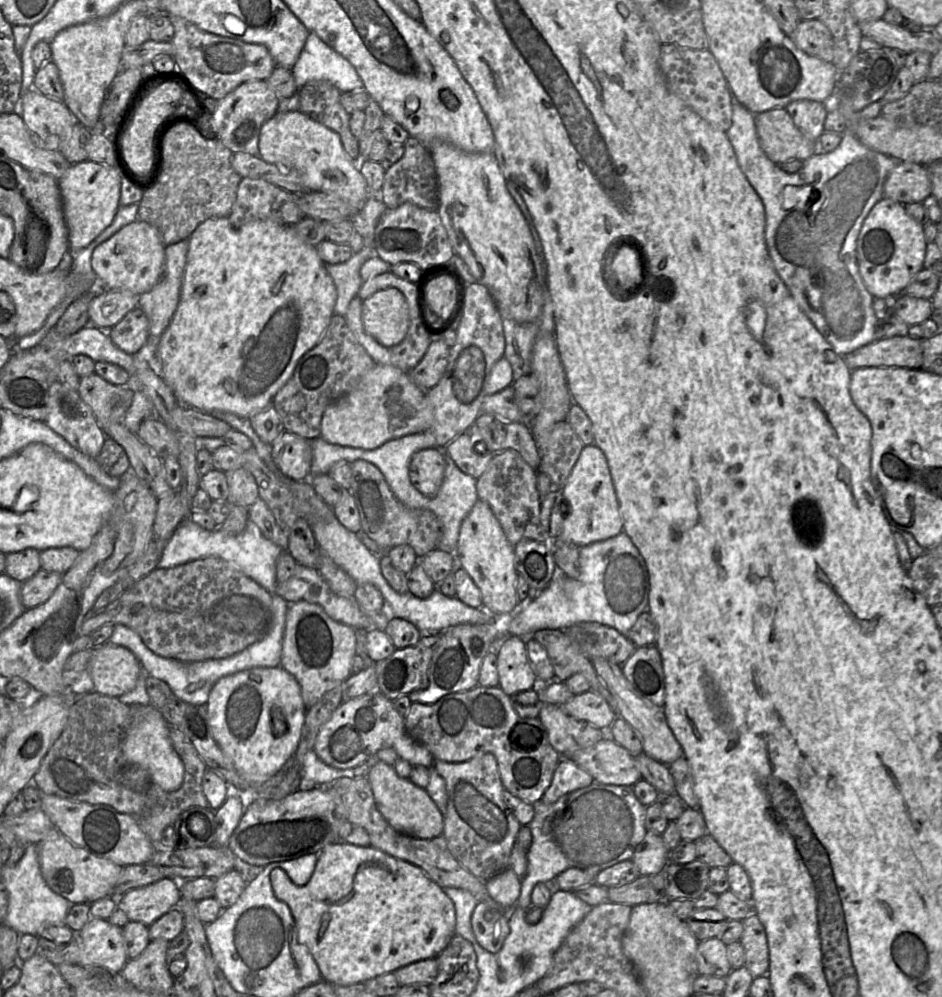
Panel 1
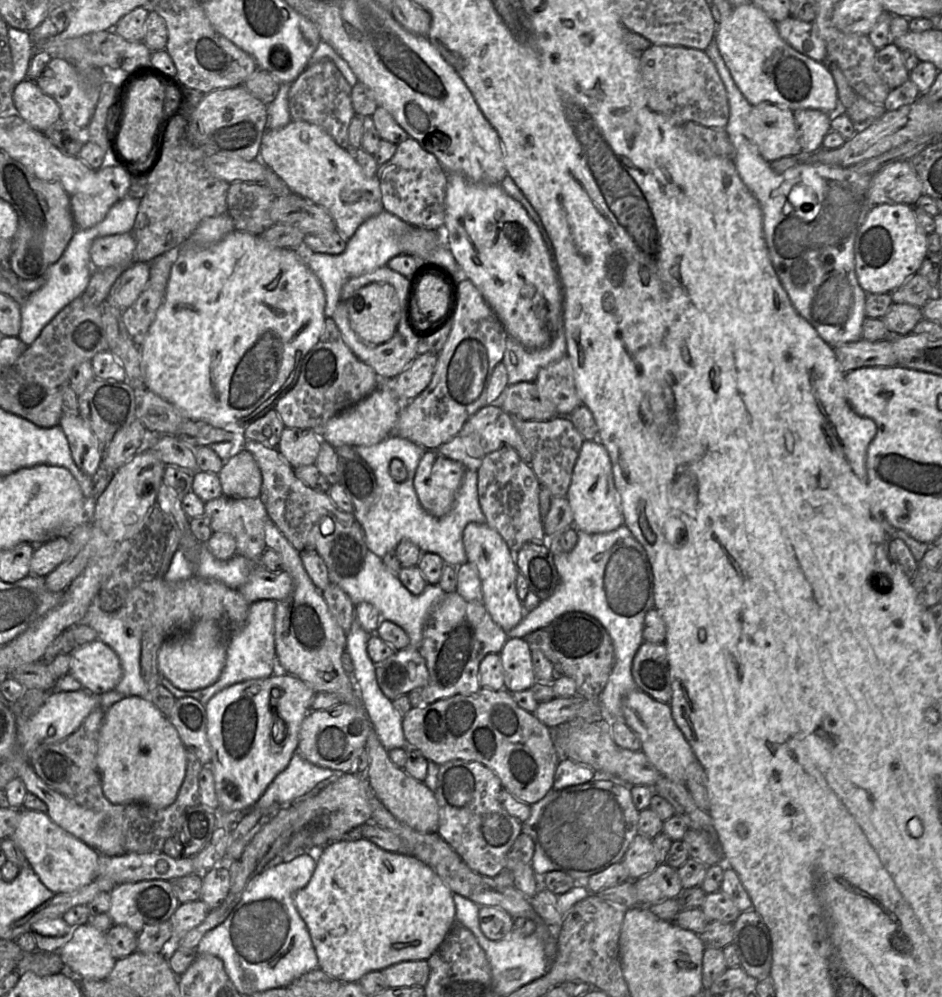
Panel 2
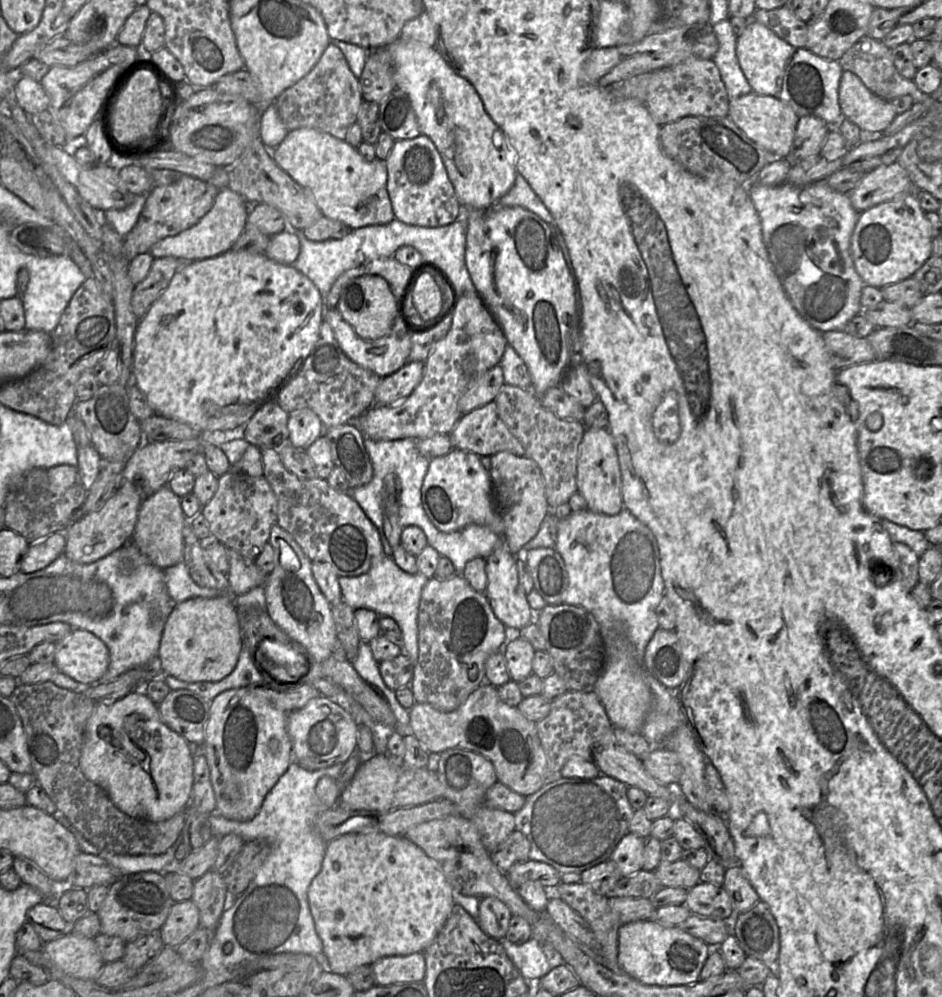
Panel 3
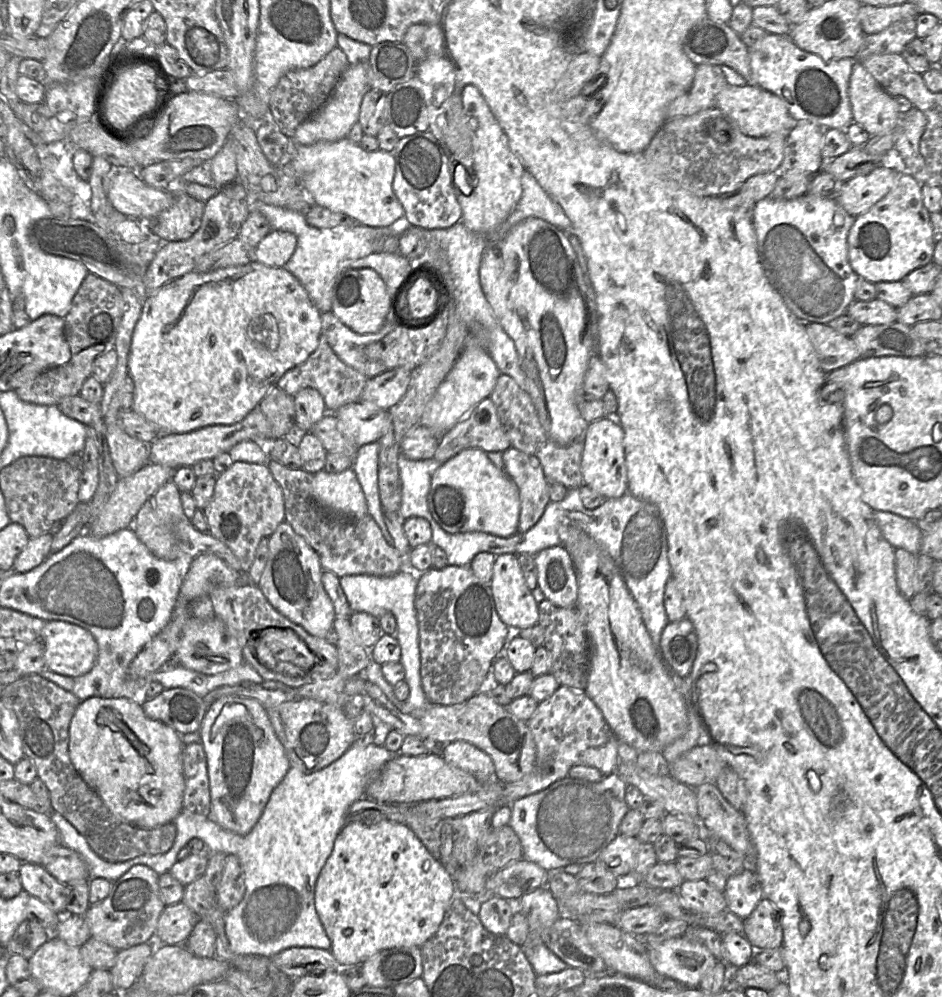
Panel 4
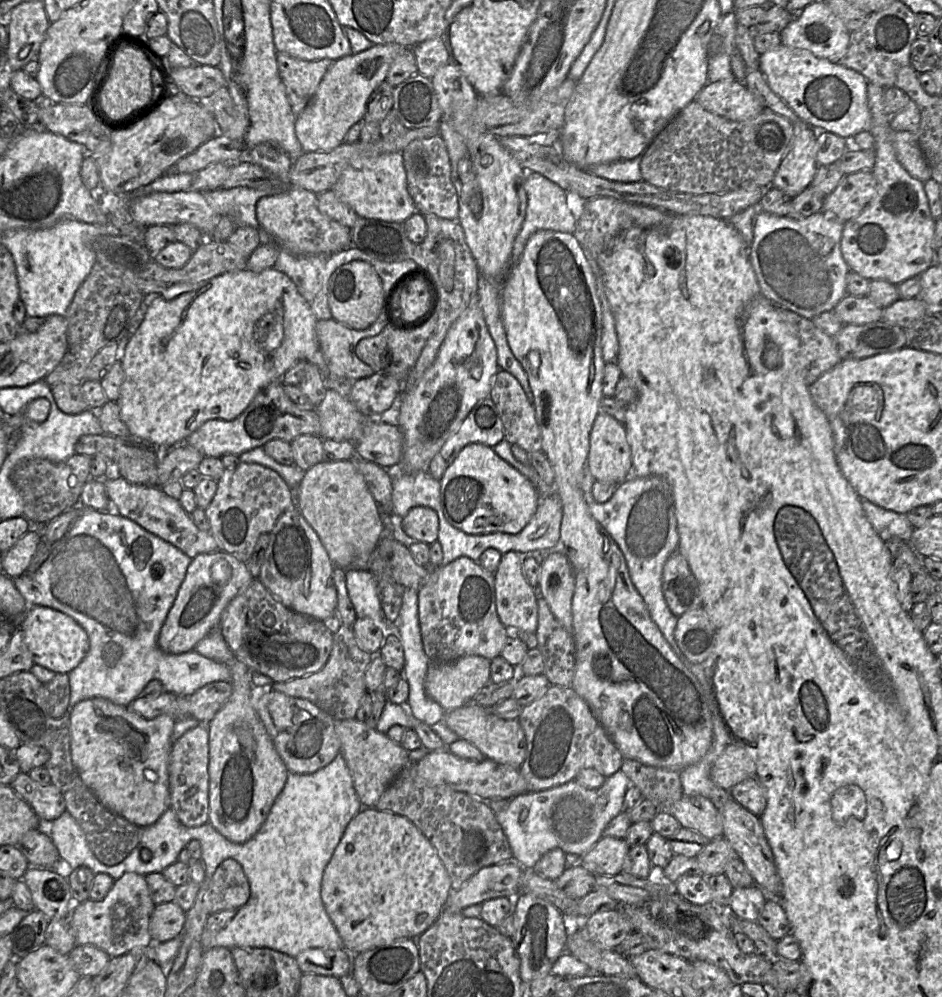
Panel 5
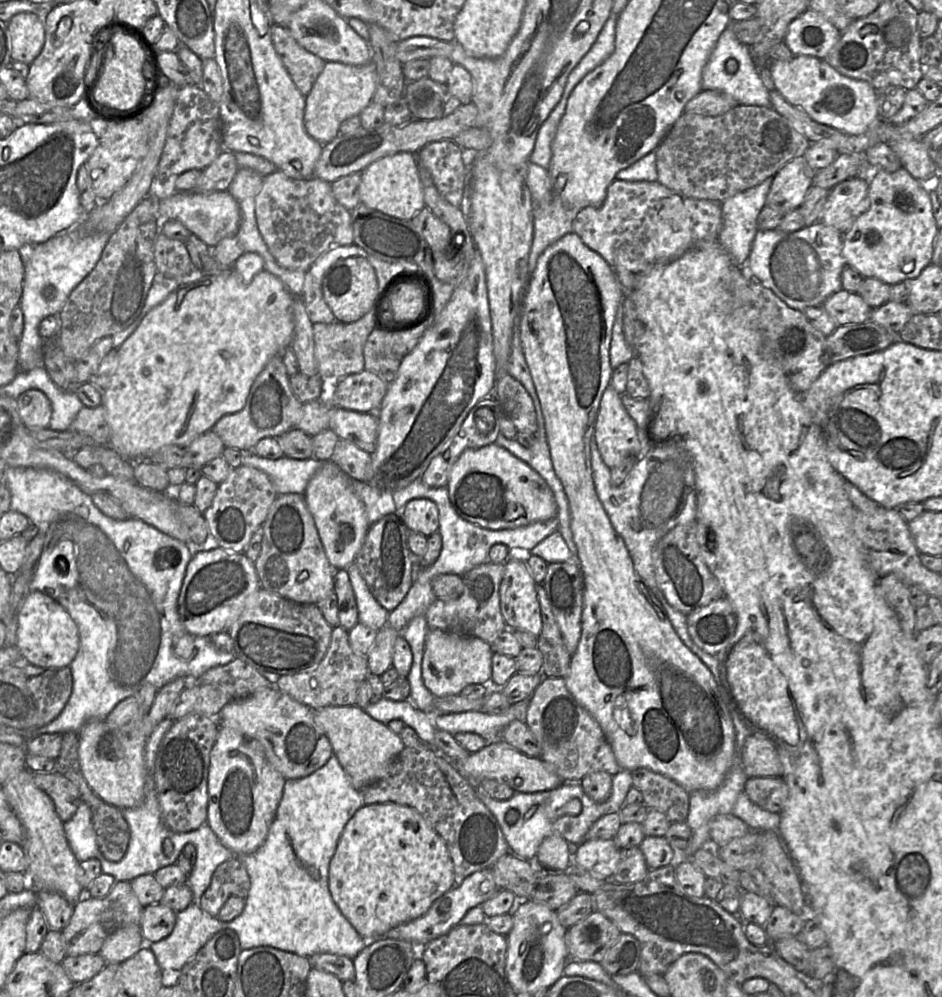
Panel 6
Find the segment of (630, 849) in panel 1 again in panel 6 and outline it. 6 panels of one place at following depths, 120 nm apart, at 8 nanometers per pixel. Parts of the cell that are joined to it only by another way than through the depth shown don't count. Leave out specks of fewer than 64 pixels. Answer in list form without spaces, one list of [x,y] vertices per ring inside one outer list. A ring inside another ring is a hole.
[[[621,769],[612,776],[610,797],[605,802],[598,803],[584,791],[578,782],[564,782],[559,787],[547,791],[533,793],[516,792],[508,800],[491,798],[479,783],[471,783],[476,790],[478,798],[497,819],[502,833],[510,847],[510,852],[524,860],[535,858],[542,841],[553,834],[560,835],[567,842],[580,845],[585,840],[585,835],[591,826],[598,819],[610,813],[618,813],[621,810],[624,806],[625,797],[629,789],[633,786],[631,772]],[[573,798],[581,801],[582,810],[578,815],[565,814],[565,805]],[[534,806],[537,807],[535,812],[525,821],[525,813]],[[511,809],[517,810],[519,813],[518,821],[513,825],[508,824],[506,821],[506,814]]]

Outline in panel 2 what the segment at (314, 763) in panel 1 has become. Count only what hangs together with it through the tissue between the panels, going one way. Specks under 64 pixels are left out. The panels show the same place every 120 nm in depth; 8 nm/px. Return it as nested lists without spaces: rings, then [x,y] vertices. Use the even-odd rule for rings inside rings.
[[[296,752],[287,768],[275,777],[254,807],[273,817],[320,782],[335,778],[338,774],[344,773],[316,766]]]

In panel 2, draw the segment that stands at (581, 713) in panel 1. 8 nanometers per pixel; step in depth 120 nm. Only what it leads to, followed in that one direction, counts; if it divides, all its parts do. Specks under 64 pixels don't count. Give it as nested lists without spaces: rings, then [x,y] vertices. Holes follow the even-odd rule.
[[[575,695],[568,698],[555,697],[547,702],[539,702],[533,714],[544,725],[551,728],[573,719],[585,698]]]

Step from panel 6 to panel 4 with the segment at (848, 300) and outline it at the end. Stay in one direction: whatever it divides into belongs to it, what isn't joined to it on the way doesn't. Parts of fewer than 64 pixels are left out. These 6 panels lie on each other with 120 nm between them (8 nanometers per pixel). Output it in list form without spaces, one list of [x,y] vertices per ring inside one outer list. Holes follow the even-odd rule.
[[[878,298],[869,301],[856,299],[846,313],[861,325],[884,325],[897,321],[897,308]]]

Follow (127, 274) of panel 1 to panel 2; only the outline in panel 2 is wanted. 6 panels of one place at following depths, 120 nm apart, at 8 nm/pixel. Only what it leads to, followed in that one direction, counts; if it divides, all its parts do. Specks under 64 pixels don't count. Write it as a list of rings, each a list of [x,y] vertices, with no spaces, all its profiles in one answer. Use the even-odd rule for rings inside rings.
[[[122,233],[96,238],[90,249],[90,257],[94,269],[106,268],[113,265],[130,265],[133,262],[133,253],[136,242],[132,233]]]

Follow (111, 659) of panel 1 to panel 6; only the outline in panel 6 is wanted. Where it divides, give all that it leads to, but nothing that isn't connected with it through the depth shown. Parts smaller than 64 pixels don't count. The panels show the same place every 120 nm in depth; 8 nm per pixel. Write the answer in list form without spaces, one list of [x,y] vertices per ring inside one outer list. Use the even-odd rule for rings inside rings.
[[[30,589],[18,613],[16,646],[22,662],[44,669],[68,667],[79,645],[79,630],[69,613],[49,595]]]

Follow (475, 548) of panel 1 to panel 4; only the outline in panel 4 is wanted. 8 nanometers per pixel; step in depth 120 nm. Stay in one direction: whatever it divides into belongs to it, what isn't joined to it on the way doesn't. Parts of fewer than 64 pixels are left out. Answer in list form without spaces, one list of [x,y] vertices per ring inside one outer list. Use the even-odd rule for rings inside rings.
[[[518,555],[496,556],[490,588],[496,611],[507,626],[523,629],[538,623],[539,603],[525,582]]]

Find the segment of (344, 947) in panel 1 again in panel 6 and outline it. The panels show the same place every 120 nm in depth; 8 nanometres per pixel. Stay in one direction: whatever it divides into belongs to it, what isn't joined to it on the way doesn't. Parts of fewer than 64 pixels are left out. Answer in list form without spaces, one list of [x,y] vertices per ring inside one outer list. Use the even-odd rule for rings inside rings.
[[[391,802],[371,805],[365,804],[358,809],[354,816],[347,822],[339,838],[336,851],[329,865],[328,886],[332,899],[341,913],[363,939],[371,941],[383,937],[388,931],[400,924],[412,921],[424,915],[434,901],[454,887],[454,867],[445,841],[429,826],[421,814],[415,809]]]

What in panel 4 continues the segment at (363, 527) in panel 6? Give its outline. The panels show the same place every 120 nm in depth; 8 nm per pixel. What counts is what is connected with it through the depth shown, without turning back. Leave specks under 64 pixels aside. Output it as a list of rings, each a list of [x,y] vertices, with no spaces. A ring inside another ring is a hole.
[[[352,467],[341,473],[328,473],[323,469],[313,475],[314,496],[325,509],[347,519],[358,519],[369,515],[364,492]]]

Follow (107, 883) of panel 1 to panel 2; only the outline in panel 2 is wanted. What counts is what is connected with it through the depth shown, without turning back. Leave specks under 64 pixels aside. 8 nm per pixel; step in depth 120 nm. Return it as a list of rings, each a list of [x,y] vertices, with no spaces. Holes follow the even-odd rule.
[[[23,808],[11,839],[21,848],[42,883],[55,894],[75,891],[98,877],[100,853],[65,831],[46,813]]]

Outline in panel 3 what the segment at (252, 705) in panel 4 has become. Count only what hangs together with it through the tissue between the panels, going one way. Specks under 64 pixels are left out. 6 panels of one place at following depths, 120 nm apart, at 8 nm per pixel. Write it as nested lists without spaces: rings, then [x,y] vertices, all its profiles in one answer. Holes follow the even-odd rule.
[[[251,687],[224,691],[211,701],[201,752],[210,769],[210,779],[216,800],[216,813],[231,820],[248,821],[260,811],[269,791],[294,761],[292,741],[287,731],[288,714],[255,695]]]

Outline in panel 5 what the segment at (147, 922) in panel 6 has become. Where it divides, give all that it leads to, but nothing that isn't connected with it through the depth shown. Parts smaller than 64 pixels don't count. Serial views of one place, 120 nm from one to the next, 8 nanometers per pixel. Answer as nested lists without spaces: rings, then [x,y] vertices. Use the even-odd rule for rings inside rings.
[[[174,901],[155,906],[149,931],[154,943],[164,943],[181,937],[186,923],[186,912]]]

